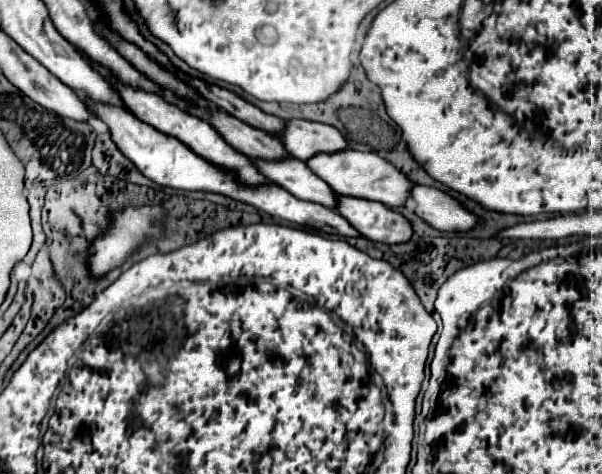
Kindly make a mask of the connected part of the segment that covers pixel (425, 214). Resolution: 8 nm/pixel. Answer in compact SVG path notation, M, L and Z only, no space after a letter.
M415 186L411 198L417 202L417 216L443 232L469 232L479 224L479 218L469 212L459 200L437 188Z

